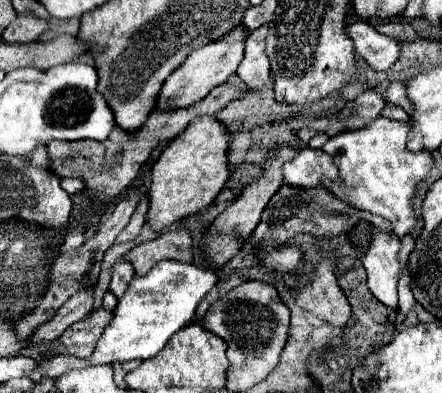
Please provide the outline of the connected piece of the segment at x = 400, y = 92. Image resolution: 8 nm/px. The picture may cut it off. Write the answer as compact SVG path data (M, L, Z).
M392 82L390 88L382 96L384 96L386 102L392 102L396 106L402 106L408 114L414 112L414 106L412 106L412 102L410 102L410 98L406 94L406 86L402 82Z

